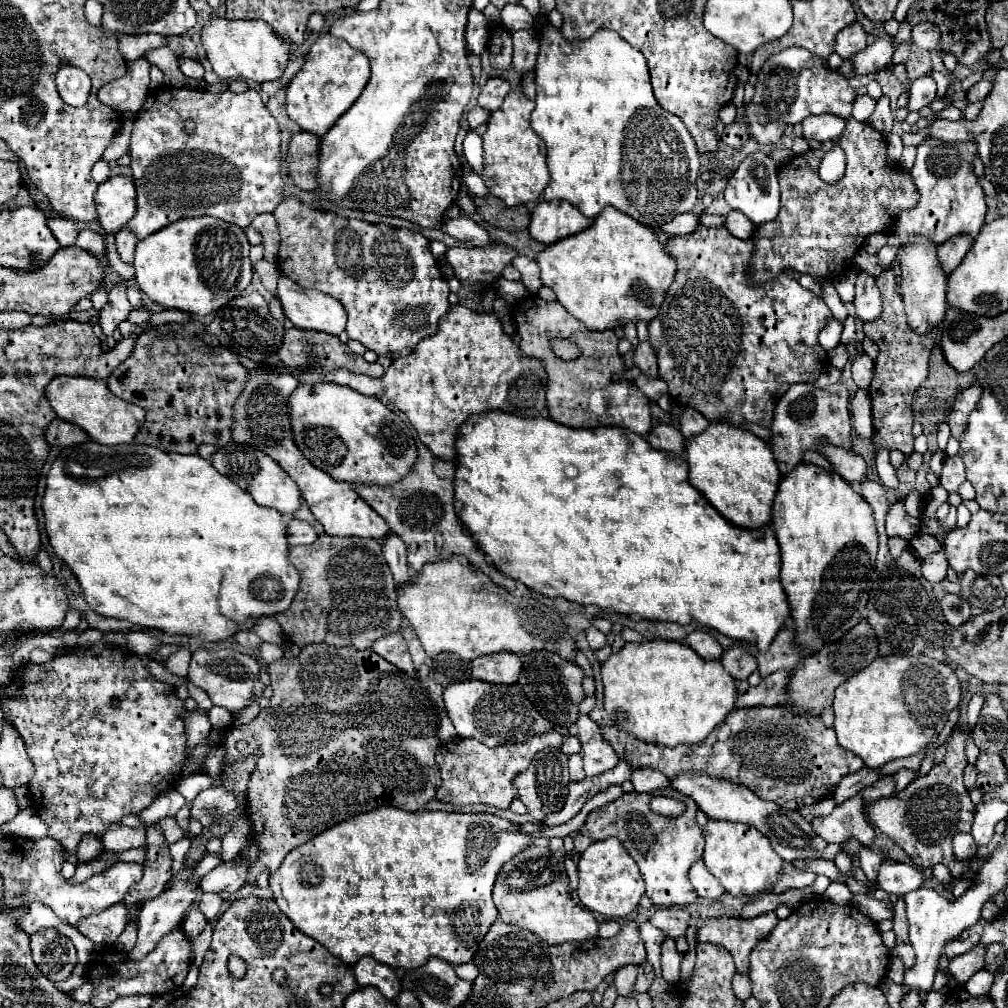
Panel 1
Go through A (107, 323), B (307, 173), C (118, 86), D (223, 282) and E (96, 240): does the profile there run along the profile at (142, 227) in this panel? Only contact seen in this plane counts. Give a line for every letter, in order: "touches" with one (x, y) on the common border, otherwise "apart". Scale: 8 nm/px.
A: apart
B: touches (285, 169)
C: touches (142, 104)
D: touches (193, 217)
E: apart

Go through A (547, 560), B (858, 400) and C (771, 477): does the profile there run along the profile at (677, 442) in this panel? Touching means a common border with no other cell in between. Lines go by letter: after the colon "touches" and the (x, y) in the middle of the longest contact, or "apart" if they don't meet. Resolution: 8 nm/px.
A: touches (661, 449)
B: apart
C: touches (684, 448)

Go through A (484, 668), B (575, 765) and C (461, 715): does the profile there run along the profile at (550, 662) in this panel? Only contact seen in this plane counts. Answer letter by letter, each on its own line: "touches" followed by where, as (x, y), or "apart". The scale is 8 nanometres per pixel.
A: touches (521, 669)
B: apart
C: touches (534, 708)

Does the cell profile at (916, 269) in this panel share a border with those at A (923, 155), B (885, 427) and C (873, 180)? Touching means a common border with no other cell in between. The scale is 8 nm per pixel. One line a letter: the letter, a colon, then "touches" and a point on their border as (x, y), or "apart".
A: touches (920, 236)
B: touches (908, 324)
C: apart

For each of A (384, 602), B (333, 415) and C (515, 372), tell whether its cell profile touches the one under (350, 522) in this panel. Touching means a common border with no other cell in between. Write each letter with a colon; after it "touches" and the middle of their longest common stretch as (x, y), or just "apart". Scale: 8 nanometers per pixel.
A: touches (350, 536)
B: touches (302, 452)
C: touches (293, 376)

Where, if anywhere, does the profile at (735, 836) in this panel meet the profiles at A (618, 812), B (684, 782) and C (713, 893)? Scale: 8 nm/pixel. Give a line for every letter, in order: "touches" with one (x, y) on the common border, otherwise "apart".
A: touches (703, 845)
B: touches (753, 828)
C: touches (714, 875)

